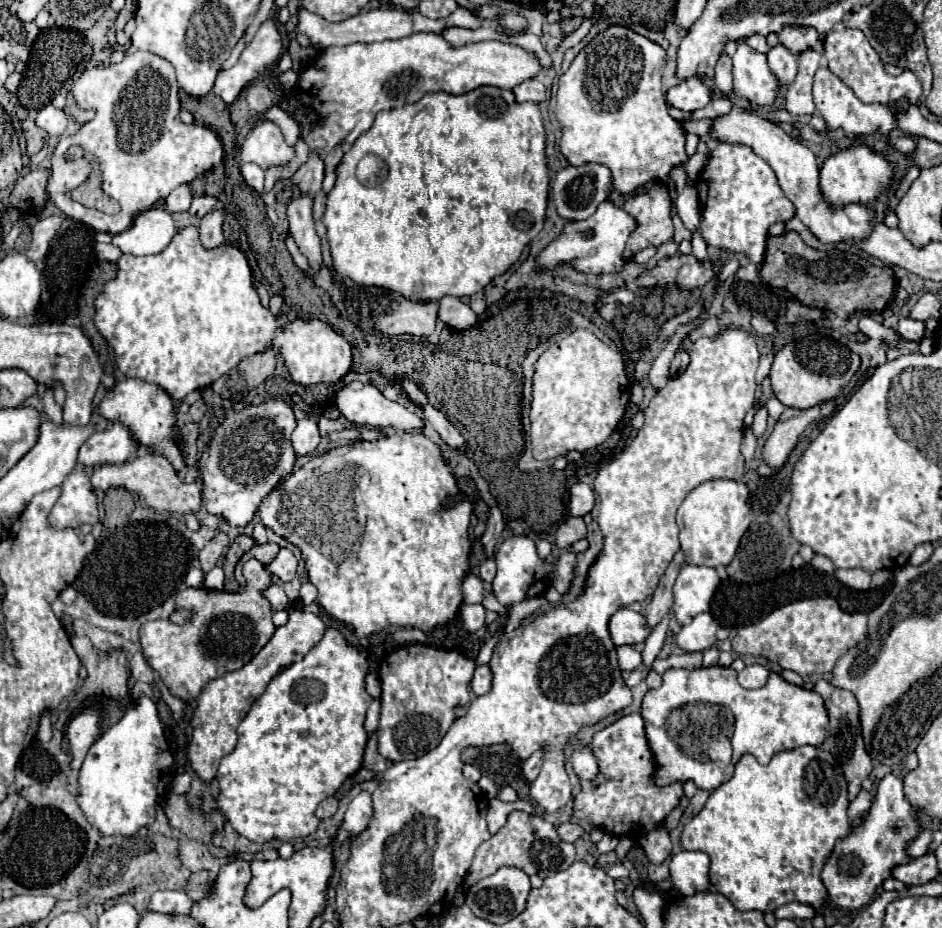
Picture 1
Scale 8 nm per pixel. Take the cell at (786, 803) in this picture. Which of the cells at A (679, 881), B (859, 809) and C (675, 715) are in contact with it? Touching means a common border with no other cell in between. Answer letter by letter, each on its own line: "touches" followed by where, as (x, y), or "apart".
A: touches (709, 862)
B: touches (848, 814)
C: touches (760, 762)

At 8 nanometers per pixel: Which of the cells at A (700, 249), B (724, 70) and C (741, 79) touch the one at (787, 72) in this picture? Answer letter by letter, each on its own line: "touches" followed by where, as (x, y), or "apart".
A: apart
B: apart
C: touches (772, 72)

